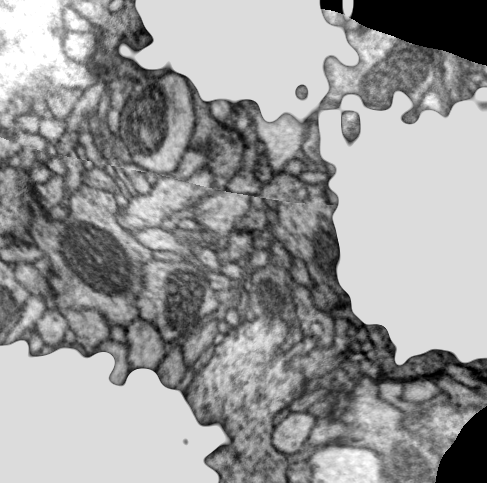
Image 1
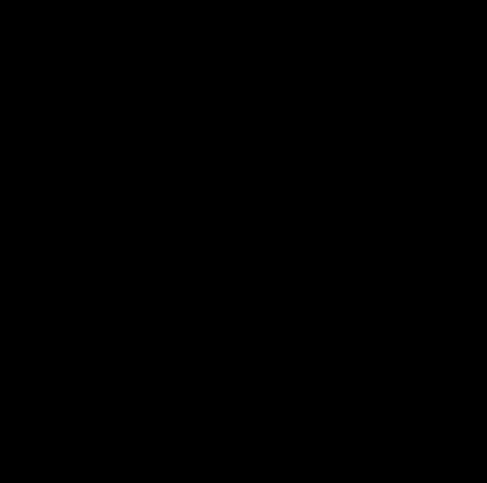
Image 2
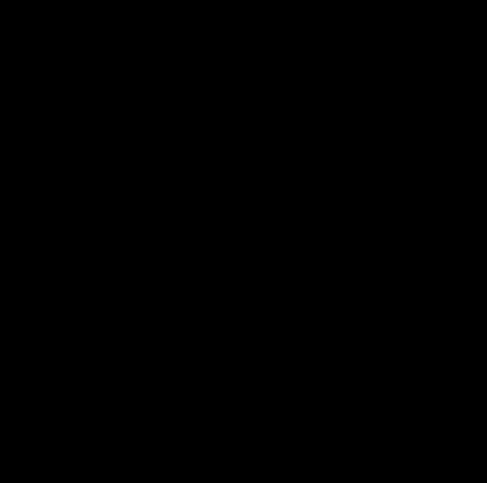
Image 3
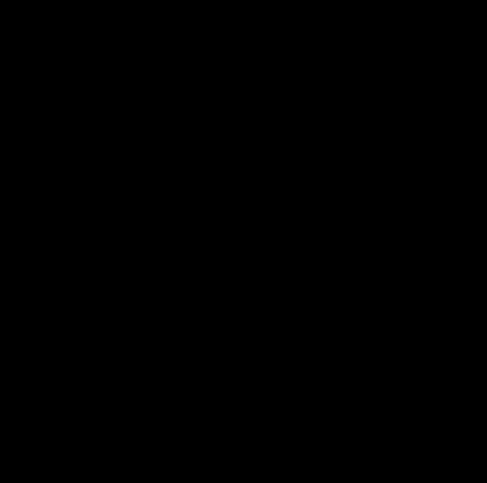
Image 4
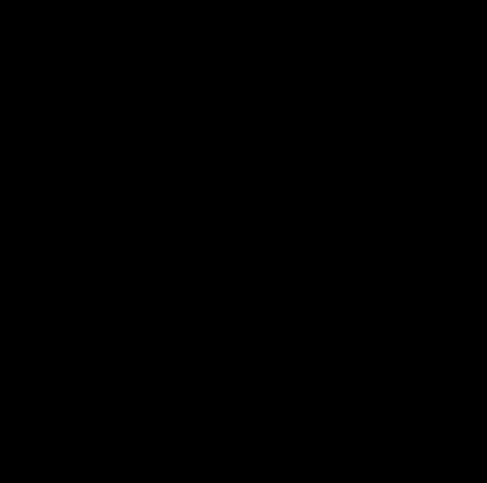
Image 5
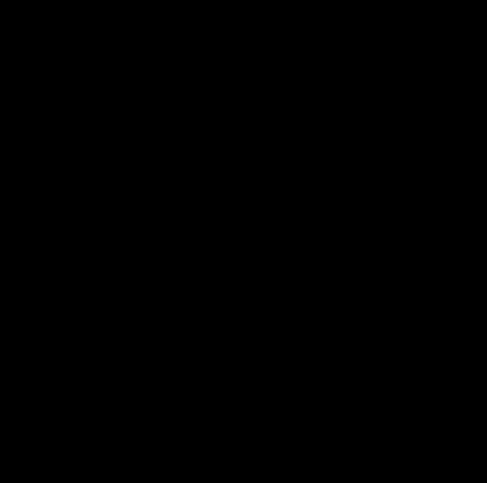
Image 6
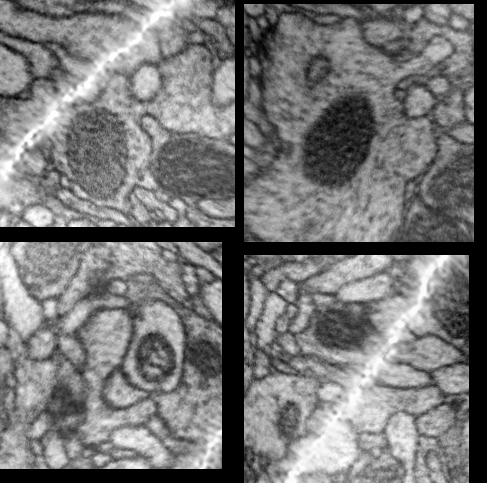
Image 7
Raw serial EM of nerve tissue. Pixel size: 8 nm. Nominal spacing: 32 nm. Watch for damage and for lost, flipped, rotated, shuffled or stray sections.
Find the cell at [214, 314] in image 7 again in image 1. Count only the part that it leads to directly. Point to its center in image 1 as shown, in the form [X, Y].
[283, 129]

